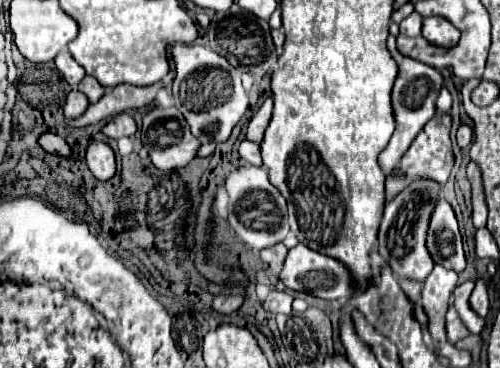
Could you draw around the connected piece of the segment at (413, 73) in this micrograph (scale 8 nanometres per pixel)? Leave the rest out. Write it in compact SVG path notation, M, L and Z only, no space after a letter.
M388 37L388 49L394 57L394 61L398 63L398 77L392 89L392 107L396 113L396 131L392 135L392 141L388 143L388 147L380 153L380 167L382 171L388 175L392 173L392 169L396 167L396 163L400 161L400 157L406 153L406 149L410 147L410 143L414 141L414 137L418 135L418 131L424 127L424 123L428 123L434 113L436 113L436 97L440 93L442 87L442 73L422 61L416 61L412 57L406 57L398 51L396 47L396 37Z

